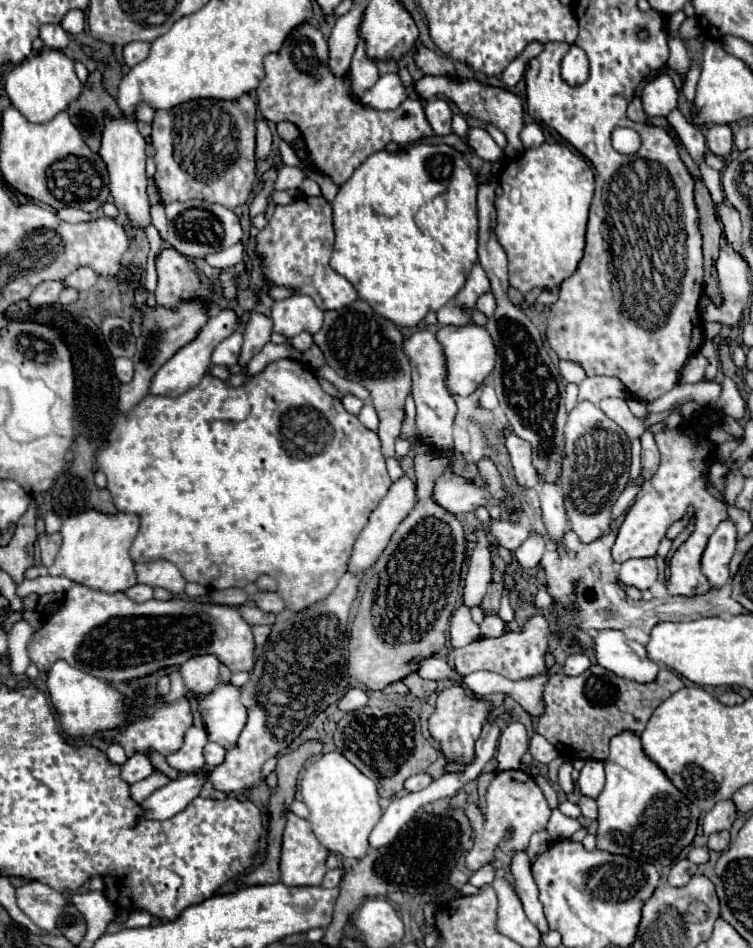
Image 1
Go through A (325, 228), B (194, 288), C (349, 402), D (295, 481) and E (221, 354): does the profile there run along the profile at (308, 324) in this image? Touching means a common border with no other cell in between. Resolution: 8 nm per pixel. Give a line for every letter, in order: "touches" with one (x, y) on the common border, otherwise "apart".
A: touches (311, 298)
B: apart
C: apart
D: apart
E: apart

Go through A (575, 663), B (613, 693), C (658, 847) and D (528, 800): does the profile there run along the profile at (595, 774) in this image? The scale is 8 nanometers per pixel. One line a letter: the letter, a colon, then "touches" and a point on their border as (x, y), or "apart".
A: apart
B: touches (595, 759)
C: touches (605, 780)
D: apart

